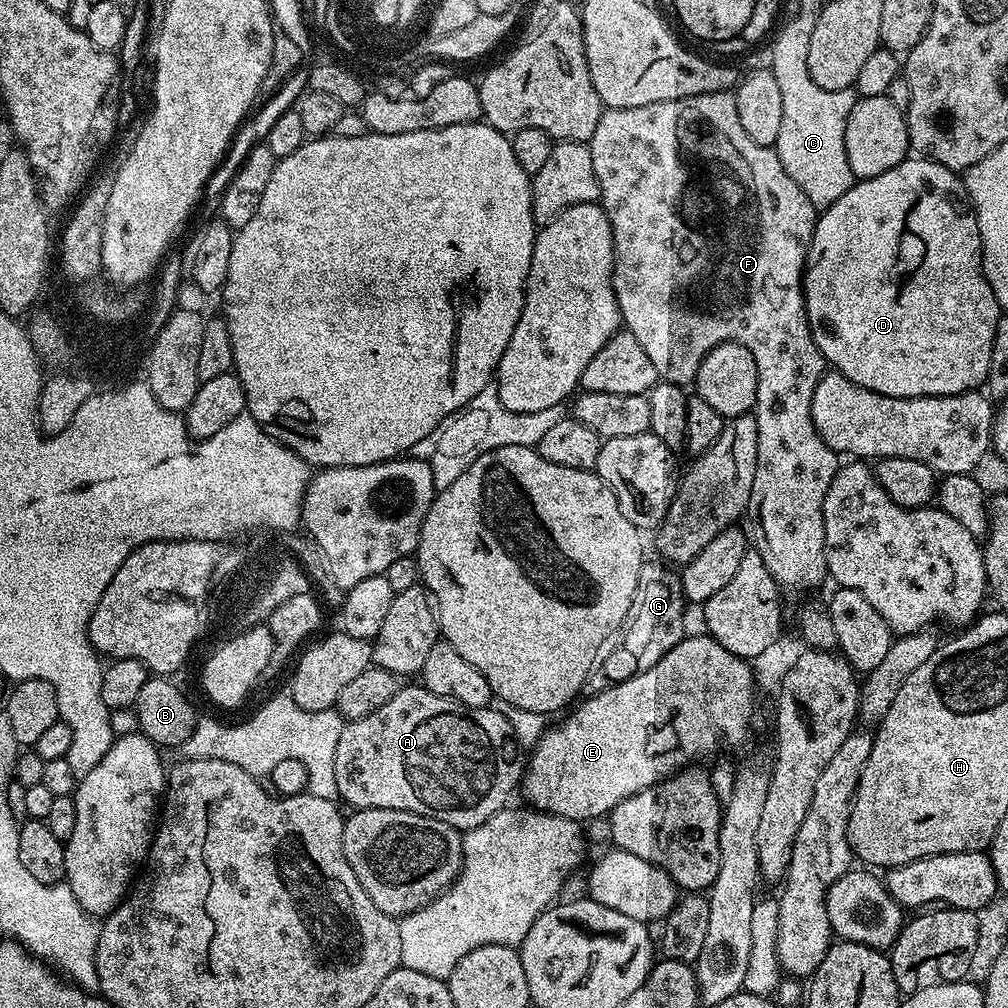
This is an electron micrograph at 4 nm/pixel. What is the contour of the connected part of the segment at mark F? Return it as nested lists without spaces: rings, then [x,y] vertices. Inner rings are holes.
[[[731,91],[698,94],[690,98],[663,100],[650,106],[634,106],[633,108],[604,108],[598,118],[598,126],[591,140],[587,143],[590,158],[594,158],[594,174],[598,174],[600,187],[599,205],[608,215],[614,238],[614,266],[612,267],[612,285],[618,302],[620,319],[623,327],[634,338],[638,338],[638,346],[646,350],[650,363],[653,364],[657,377],[669,384],[688,386],[695,381],[698,366],[702,366],[704,356],[710,354],[714,346],[732,340],[736,344],[746,346],[750,354],[754,354],[754,366],[758,370],[758,390],[754,415],[758,422],[758,462],[754,466],[754,486],[748,499],[747,519],[752,519],[751,547],[766,562],[766,570],[775,578],[776,584],[785,593],[808,592],[819,586],[828,576],[826,554],[824,553],[824,495],[830,490],[830,482],[836,477],[838,453],[818,434],[814,426],[814,418],[810,414],[810,406],[814,398],[814,386],[818,386],[820,377],[826,371],[826,361],[818,350],[808,325],[808,315],[804,309],[802,277],[804,263],[808,257],[808,247],[816,229],[818,210],[798,190],[798,182],[786,174],[782,162],[778,158],[775,147],[758,146],[750,134],[746,134],[742,121],[738,118],[736,97]]]

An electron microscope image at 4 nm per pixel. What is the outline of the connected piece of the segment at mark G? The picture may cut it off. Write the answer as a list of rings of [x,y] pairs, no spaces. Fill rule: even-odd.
[[[644,563],[638,574],[638,590],[634,590],[634,602],[630,602],[630,610],[626,610],[626,618],[622,622],[622,626],[617,632],[610,633],[606,642],[602,642],[602,646],[598,646],[598,654],[594,654],[592,673],[588,675],[584,683],[584,688],[589,693],[600,692],[606,687],[606,682],[617,684],[632,676],[637,676],[642,670],[650,670],[650,666],[654,666],[654,662],[661,660],[679,640],[684,639],[686,635],[686,629],[684,629],[686,601],[680,585],[680,572],[673,570],[667,563],[655,563]]]

